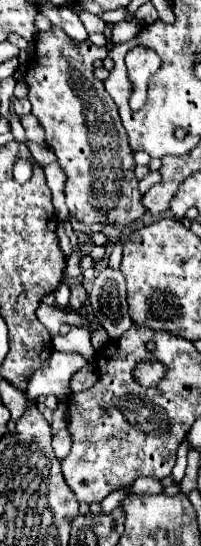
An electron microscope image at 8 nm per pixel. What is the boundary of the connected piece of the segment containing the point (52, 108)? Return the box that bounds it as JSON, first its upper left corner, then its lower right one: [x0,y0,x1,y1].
[24,27,146,227]

